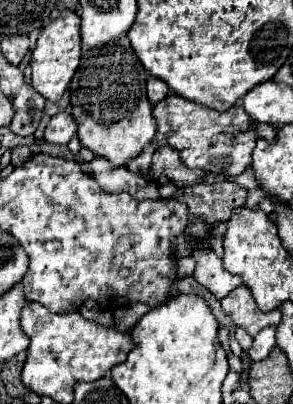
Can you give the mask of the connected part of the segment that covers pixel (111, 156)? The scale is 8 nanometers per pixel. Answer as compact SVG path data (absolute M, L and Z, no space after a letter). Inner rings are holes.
M128 37L98 49L86 49L80 59L78 87L72 87L72 117L78 123L78 139L94 155L106 157L112 165L126 165L152 143L156 121L146 97L146 69L138 61Z

